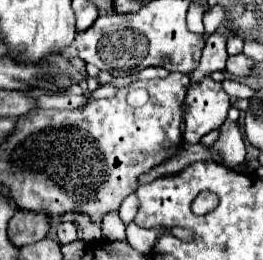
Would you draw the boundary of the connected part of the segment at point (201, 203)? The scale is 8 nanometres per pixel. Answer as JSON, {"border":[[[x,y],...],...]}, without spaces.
{"border":[[[203,191],[197,195],[191,205],[193,213],[197,213],[197,215],[205,215],[213,207],[217,207],[217,195],[209,191]]]}

